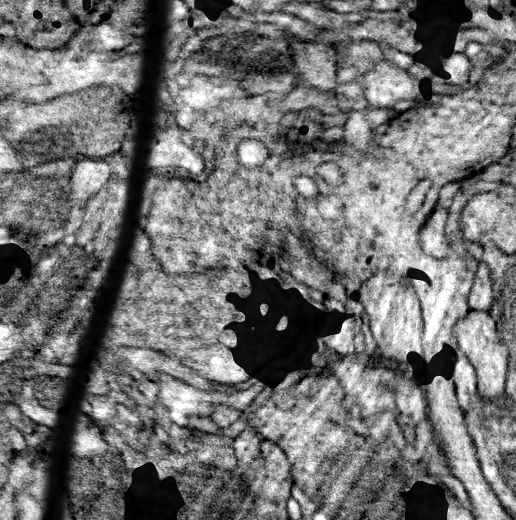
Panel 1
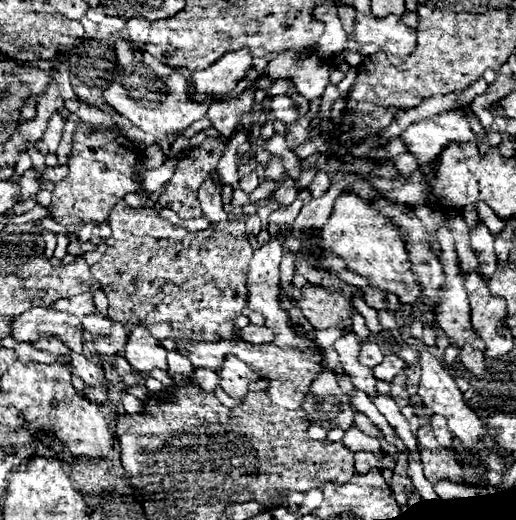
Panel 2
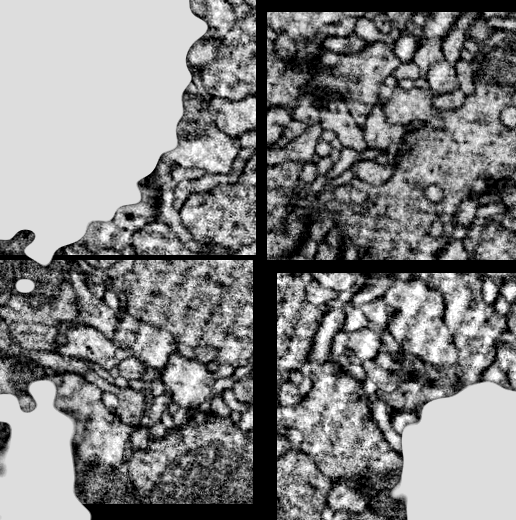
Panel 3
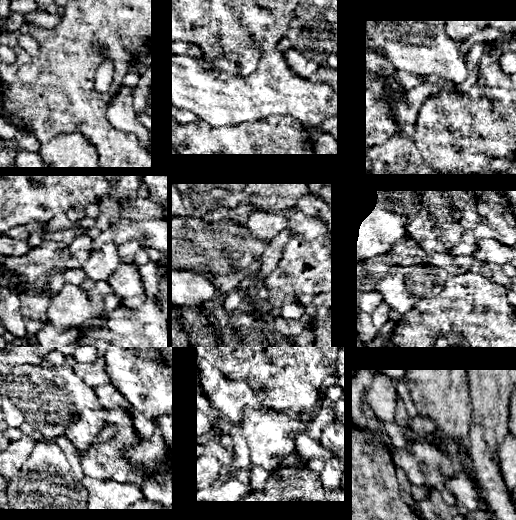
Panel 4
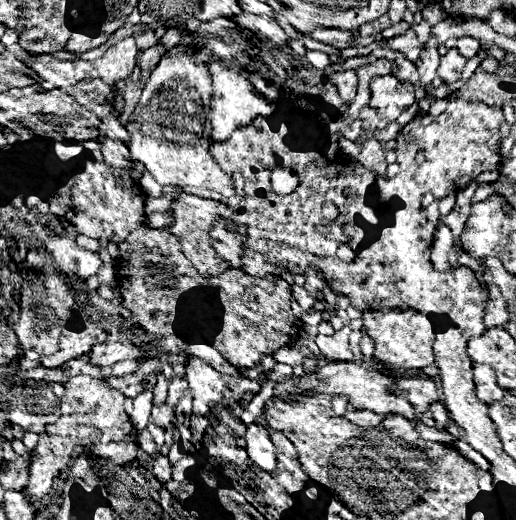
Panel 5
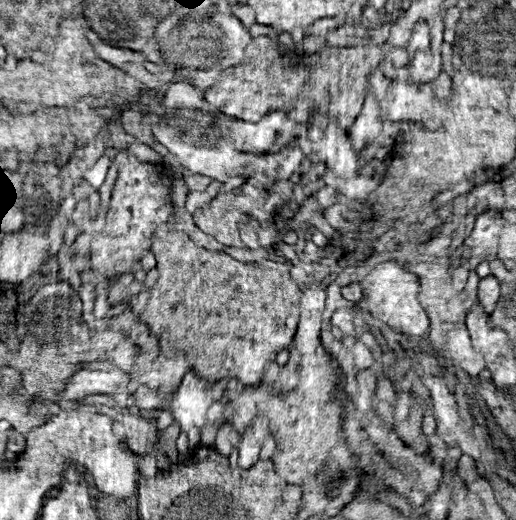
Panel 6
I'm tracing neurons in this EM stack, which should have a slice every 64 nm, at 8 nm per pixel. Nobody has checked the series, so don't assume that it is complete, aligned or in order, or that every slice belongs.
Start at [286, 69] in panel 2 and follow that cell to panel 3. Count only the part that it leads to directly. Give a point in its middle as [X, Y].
[335, 117]

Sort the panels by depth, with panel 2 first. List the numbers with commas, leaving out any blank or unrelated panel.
2, 6, 3, 4, 1, 5

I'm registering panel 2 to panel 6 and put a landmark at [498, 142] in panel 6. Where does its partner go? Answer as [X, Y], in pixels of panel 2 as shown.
[460, 70]

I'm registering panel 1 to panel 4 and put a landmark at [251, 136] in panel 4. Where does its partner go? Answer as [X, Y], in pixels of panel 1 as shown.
[66, 113]

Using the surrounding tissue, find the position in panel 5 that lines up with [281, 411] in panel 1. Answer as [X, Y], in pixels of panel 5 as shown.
[288, 405]

